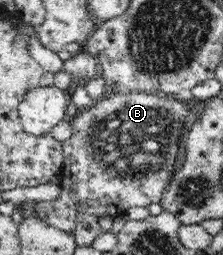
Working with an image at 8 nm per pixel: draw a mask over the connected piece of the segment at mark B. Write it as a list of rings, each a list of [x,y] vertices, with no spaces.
[[[116,89],[109,97],[94,102],[92,107],[73,111],[69,117],[71,137],[62,143],[64,167],[60,173],[60,197],[47,203],[35,203],[36,212],[40,216],[46,216],[50,224],[74,233],[74,221],[79,213],[89,213],[96,217],[110,215],[119,219],[130,207],[148,207],[152,203],[158,203],[168,185],[168,178],[173,173],[178,155],[178,140],[182,135],[184,120],[191,109],[187,101],[188,98],[159,92]]]

